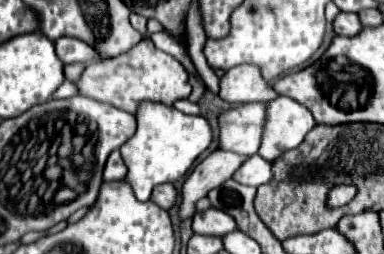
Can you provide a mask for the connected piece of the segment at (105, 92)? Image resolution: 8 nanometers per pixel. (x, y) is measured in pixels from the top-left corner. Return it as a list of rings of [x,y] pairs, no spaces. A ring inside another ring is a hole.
[[[142,39],[138,45],[118,57],[86,65],[78,81],[78,89],[84,97],[110,103],[128,113],[136,113],[138,105],[144,101],[172,105],[176,99],[186,99],[192,91],[186,69],[172,55],[156,49],[150,39]]]

